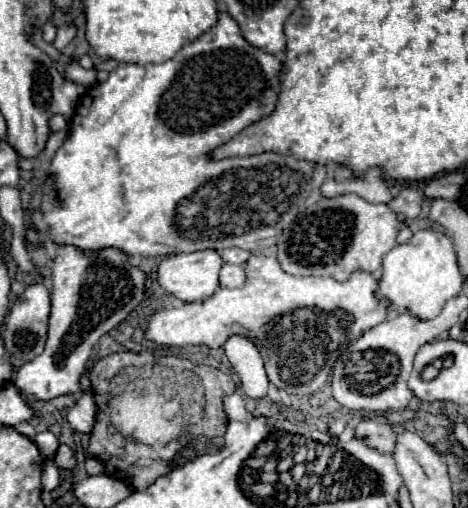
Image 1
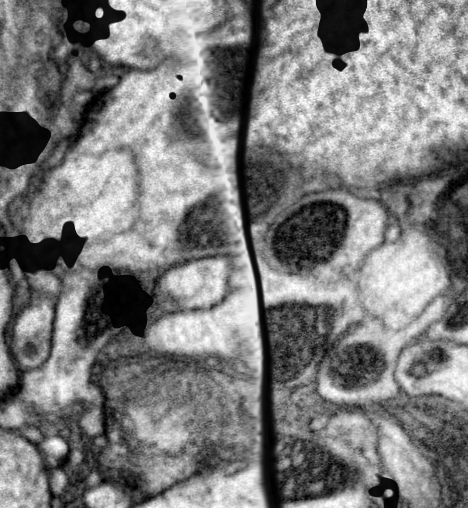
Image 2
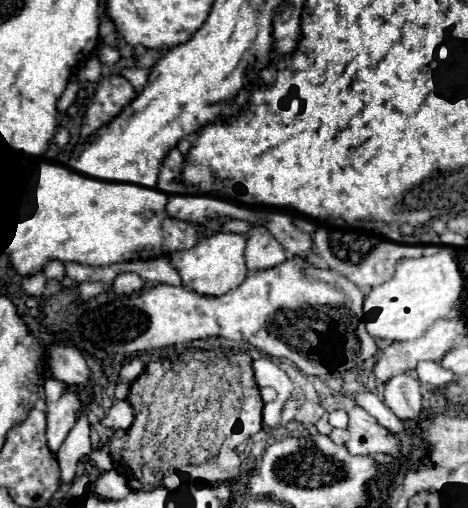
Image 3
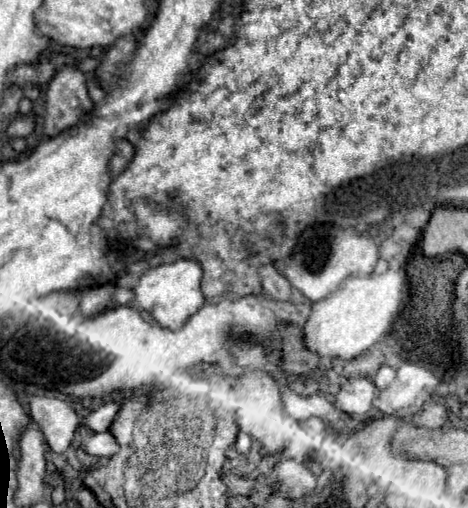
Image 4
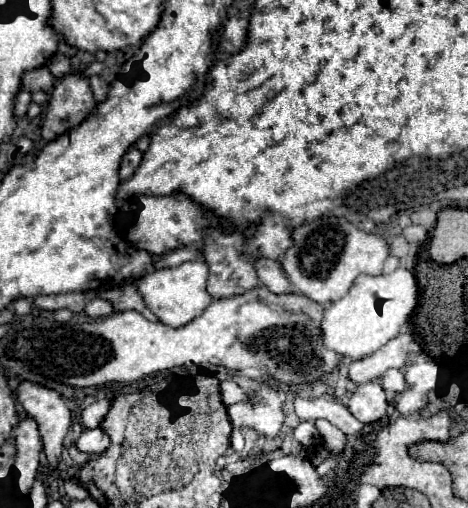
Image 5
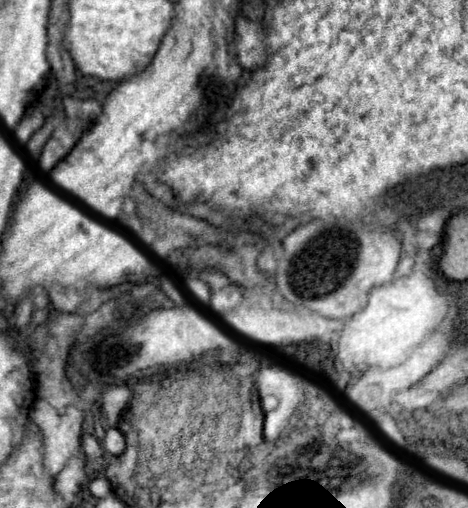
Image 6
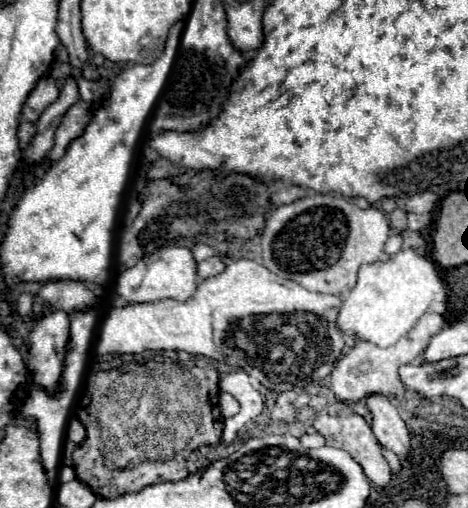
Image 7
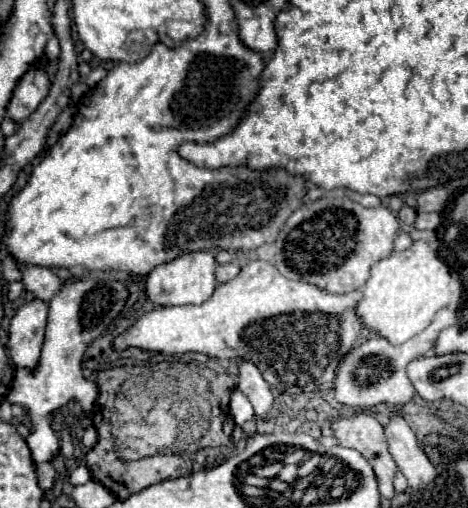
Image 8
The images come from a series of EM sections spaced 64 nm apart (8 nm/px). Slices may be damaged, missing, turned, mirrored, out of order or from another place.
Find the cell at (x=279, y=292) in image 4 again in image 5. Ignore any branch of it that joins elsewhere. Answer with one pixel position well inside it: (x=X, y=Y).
(x=269, y=273)

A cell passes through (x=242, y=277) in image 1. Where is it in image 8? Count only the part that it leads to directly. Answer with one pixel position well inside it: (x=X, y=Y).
(x=226, y=273)

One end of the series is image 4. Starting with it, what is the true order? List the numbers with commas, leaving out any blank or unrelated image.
4, 5, 3, 6, 7, 8, 2, 1

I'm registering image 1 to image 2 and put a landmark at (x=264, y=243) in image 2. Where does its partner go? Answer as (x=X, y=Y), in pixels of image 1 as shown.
(x=275, y=248)

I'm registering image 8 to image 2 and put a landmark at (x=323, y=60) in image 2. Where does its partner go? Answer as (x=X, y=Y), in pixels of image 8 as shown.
(x=337, y=65)

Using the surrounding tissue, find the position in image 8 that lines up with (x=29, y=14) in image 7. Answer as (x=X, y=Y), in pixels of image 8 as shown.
(x=22, y=12)

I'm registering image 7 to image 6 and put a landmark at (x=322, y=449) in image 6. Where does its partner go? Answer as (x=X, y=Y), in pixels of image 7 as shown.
(x=279, y=457)

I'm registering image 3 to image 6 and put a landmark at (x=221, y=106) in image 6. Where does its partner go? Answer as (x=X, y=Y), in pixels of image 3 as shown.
(x=261, y=89)

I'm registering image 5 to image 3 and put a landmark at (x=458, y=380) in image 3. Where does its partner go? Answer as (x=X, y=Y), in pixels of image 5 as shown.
(x=427, y=387)

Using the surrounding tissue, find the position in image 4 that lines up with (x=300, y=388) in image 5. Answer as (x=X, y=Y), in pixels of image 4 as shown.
(x=293, y=386)

